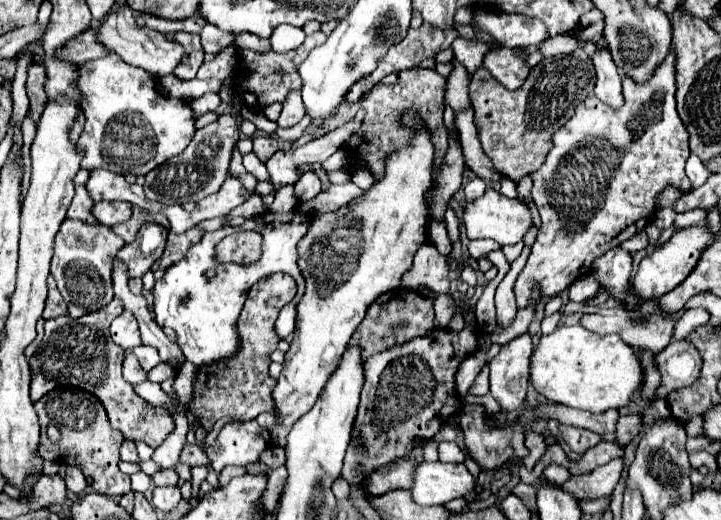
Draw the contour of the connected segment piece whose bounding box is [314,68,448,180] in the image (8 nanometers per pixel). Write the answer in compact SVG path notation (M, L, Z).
M410 68L410 70L388 74L384 80L380 80L380 84L376 84L372 90L368 90L366 96L360 102L344 102L340 108L336 108L336 116L324 120L316 128L314 138L320 138L320 136L340 128L342 124L350 122L354 118L356 110L364 108L366 118L362 122L362 128L356 130L356 136L360 136L366 144L370 144L370 150L362 152L362 154L352 154L350 166L368 166L374 180L380 180L382 174L384 174L384 156L386 156L386 152L406 146L412 137L412 130L399 124L402 112L408 110L408 108L416 108L420 112L420 116L426 120L426 124L430 128L430 134L432 134L432 142L434 142L434 148L436 148L436 160L434 160L434 178L436 178L436 174L440 170L440 164L442 164L442 158L444 158L444 150L448 148L448 132L442 124L444 92L446 92L446 78L442 78L436 70Z

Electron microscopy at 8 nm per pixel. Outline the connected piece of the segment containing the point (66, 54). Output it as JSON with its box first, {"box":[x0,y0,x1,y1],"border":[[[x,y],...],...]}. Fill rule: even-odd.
{"box":[56,26,108,66],"border":[[[92,26],[90,30],[76,36],[72,42],[64,44],[64,48],[60,48],[60,52],[56,52],[56,56],[64,58],[64,60],[70,60],[70,62],[74,62],[78,66],[92,60],[92,58],[106,56],[108,50],[102,44],[98,46],[94,40],[96,40],[96,28]]]}

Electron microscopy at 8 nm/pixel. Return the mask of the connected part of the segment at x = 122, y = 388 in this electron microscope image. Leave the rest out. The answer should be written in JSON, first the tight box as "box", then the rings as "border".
{"box":[28,300,175,448],"border":[[[112,300],[104,308],[86,314],[82,318],[70,318],[60,316],[44,322],[44,338],[38,344],[38,350],[34,356],[28,358],[28,364],[32,368],[32,388],[30,396],[32,400],[40,400],[46,392],[54,390],[56,386],[76,386],[90,394],[94,394],[108,412],[108,420],[112,428],[120,430],[126,438],[144,440],[148,446],[158,448],[168,434],[175,428],[172,416],[164,412],[162,408],[150,406],[140,396],[134,394],[132,384],[128,384],[122,378],[122,360],[124,350],[116,346],[110,338],[110,322],[122,314],[124,306],[120,300]]]}

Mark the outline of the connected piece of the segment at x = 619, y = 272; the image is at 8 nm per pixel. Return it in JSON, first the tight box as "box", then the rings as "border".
{"box":[592,248,644,310],"border":[[[612,248],[600,256],[592,266],[592,274],[622,308],[636,310],[644,304],[644,298],[636,296],[636,290],[630,282],[632,256],[624,248]]]}

